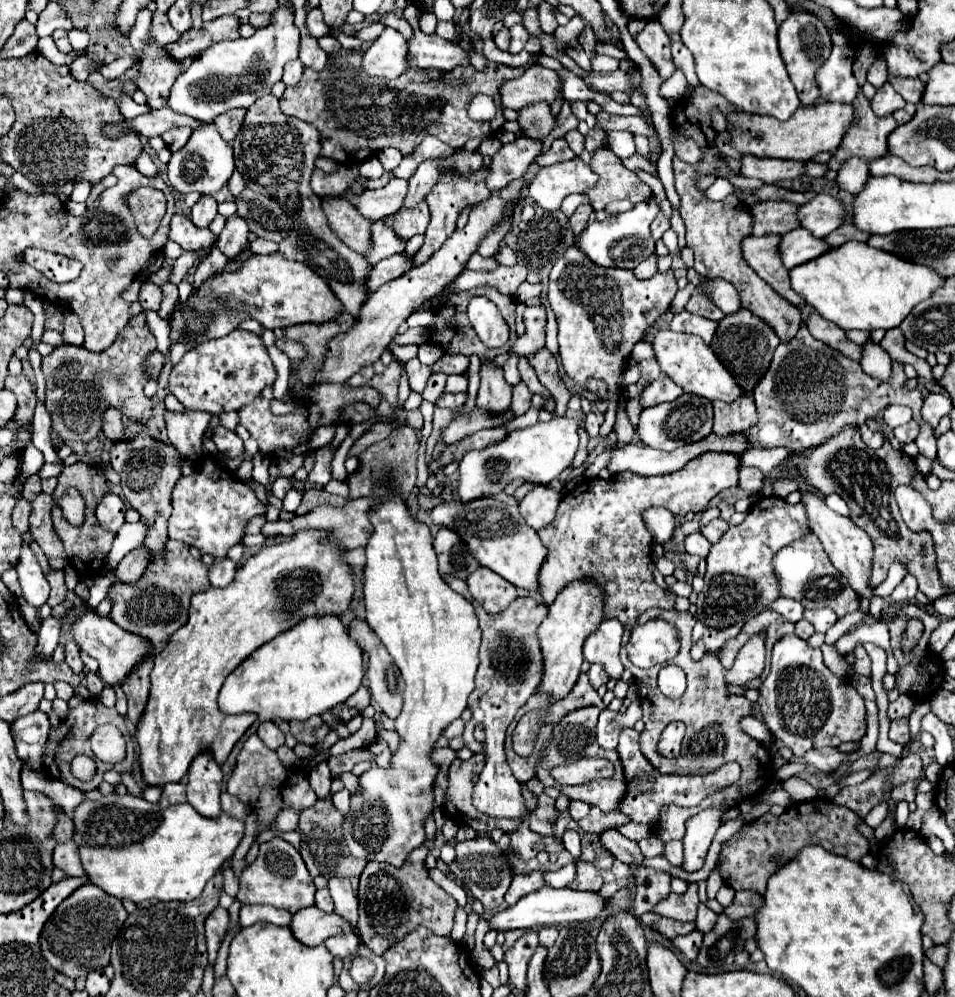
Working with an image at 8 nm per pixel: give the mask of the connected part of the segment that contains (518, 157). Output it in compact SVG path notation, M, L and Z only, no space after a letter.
M517 136L517 140L511 144L503 144L491 158L491 166L487 168L487 188L495 192L505 188L511 180L525 176L527 168L539 152L541 142L533 142L523 136Z

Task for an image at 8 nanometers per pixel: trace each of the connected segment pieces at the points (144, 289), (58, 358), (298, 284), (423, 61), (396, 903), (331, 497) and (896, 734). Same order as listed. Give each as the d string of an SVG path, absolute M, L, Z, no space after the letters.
M145 280L145 282L141 284L139 298L141 298L141 306L143 306L143 310L159 310L163 292L161 292L161 288L159 288L157 284L153 284L151 280Z
M137 314L129 320L129 324L119 332L119 338L115 338L115 342L111 344L111 348L99 352L99 354L91 354L87 352L85 346L75 346L75 344L61 344L57 346L49 356L43 356L41 362L41 370L45 374L45 382L47 382L47 410L51 414L53 420L53 430L57 430L63 438L63 442L91 442L103 426L103 414L107 408L117 408L123 416L137 420L137 422L147 422L151 418L151 410L153 410L153 402L143 394L143 386L149 382L149 374L147 374L147 358L149 354L153 354L157 350L155 344L155 336L151 334L145 316Z
M279 252L273 254L251 254L239 270L235 272L221 272L217 276L207 278L199 290L193 290L191 296L185 302L179 302L173 314L169 316L169 328L171 328L171 342L181 342L187 346L197 346L207 340L221 338L229 332L233 332L241 322L245 320L257 320L265 328L275 330L283 326L303 324L303 322L327 322L335 318L341 312L341 302L335 298L335 294L329 290L327 282L315 274L311 268L307 268L303 262L293 262L283 258Z
M409 4L403 14L413 28L413 36L407 40L407 64L409 68L439 68L451 70L455 66L467 64L467 54L461 46L439 38L437 34L423 34L418 25L420 11Z
M427 846L415 848L407 856L407 862L401 868L395 868L391 864L367 862L361 874L357 934L361 942L379 956L389 946L405 938L411 930L415 930L415 926L425 926L441 936L451 934L457 900L451 894L447 894L441 886L437 886L433 880L427 878L427 870L425 870L427 852L429 852Z
M311 488L311 490L307 490L307 492L303 494L303 500L301 500L299 508L295 510L295 514L298 516L307 514L307 512L311 512L313 508L317 508L317 506L321 506L321 504L329 504L329 506L345 506L347 500L341 498L341 496L337 496L337 494L325 492L323 488Z
M905 718L891 722L889 738L893 742L897 742L897 744L907 744L907 740L909 740L909 726L907 726L907 720Z

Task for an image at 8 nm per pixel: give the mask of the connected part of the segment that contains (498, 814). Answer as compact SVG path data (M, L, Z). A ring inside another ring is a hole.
M519 596L515 598L503 612L499 614L487 614L477 602L473 602L475 614L479 618L479 628L483 632L483 642L481 642L481 664L477 668L475 676L475 688L469 696L469 710L473 712L471 720L465 724L465 746L471 748L473 752L479 752L479 742L473 736L473 730L477 724L483 726L485 730L485 742L481 746L481 752L485 754L487 762L485 768L479 776L479 782L475 784L473 790L473 802L475 808L487 816L495 818L509 818L517 820L519 828L507 832L511 852L523 860L529 862L535 858L539 852L548 854L560 853L563 848L563 841L557 836L541 836L535 834L527 822L531 816L531 810L523 804L523 794L521 794L521 784L513 776L511 768L507 766L505 760L505 732L511 720L515 718L515 712L527 702L531 694L535 694L539 682L541 682L541 652L539 652L539 642L537 642L537 626L543 622L547 616L547 606L537 602L531 596Z

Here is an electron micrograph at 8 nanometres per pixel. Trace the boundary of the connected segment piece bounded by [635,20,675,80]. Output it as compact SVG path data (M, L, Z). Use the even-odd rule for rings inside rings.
M655 20L655 24L647 24L643 28L643 32L639 32L635 36L635 42L645 52L645 56L653 62L659 76L663 80L667 80L673 74L675 64L671 58L671 46L669 46L671 42L669 42L669 36L665 34L663 26L657 20Z

